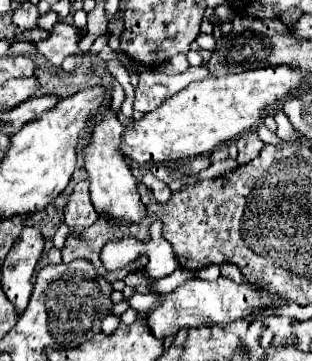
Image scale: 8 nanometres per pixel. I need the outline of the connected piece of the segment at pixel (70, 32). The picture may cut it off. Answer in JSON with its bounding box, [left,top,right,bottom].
[32,22,80,66]

